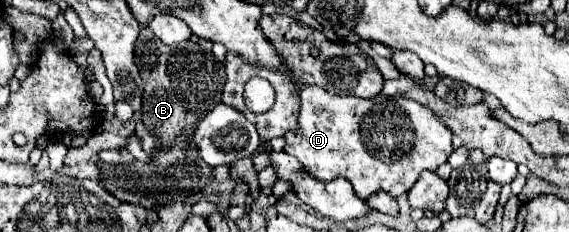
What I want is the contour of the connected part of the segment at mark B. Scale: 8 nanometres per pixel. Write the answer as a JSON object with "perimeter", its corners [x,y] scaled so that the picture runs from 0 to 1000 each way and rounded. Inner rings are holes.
{"perimeter":[[[250,121],[246,155],[239,172],[239,284],[246,302],[246,328],[253,345],[253,397],[250,397],[250,526],[260,543],[260,569],[281,612],[278,655],[260,664],[267,698],[228,698],[228,707],[190,707],[176,698],[176,802],[193,828],[200,853],[228,879],[243,879],[250,897],[278,897],[281,879],[306,871],[306,862],[330,862],[344,836],[351,836],[362,802],[369,793],[387,793],[390,784],[390,741],[401,733],[397,716],[369,716],[355,698],[355,681],[344,655],[344,629],[334,621],[334,586],[344,560],[344,526],[355,517],[376,457],[387,448],[390,431],[390,379],[397,362],[397,319],[394,319],[394,276],[380,259],[380,241],[366,216],[355,216],[344,181],[330,172],[309,207],[288,198],[278,181],[271,155],[264,155],[264,129]]]}

